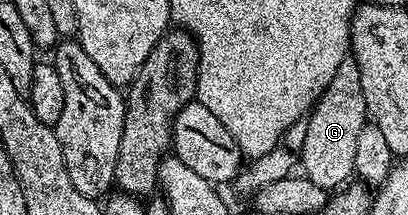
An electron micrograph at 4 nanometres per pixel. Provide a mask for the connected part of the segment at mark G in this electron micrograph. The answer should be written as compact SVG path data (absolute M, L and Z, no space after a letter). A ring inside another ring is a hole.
M346 57L338 64L334 80L321 92L306 118L306 140L299 152L299 169L303 177L309 178L323 190L332 192L343 187L353 177L356 165L354 151L358 144L358 132L369 121L366 96L362 96L361 77L358 64Z

